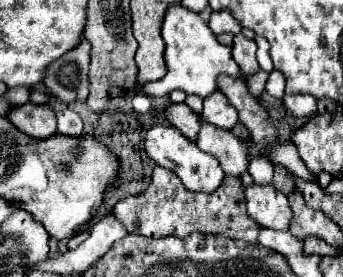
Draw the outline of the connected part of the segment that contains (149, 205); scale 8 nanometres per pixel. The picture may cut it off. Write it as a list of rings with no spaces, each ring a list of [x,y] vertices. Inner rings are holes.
[[[155,167],[149,187],[133,197],[125,197],[115,205],[115,217],[129,233],[145,237],[187,237],[191,233],[221,233],[231,239],[245,239],[257,243],[259,225],[249,217],[245,209],[245,195],[239,177],[225,177],[225,181],[213,193],[193,193],[181,185],[181,179],[169,171]]]

